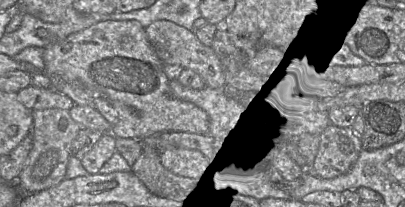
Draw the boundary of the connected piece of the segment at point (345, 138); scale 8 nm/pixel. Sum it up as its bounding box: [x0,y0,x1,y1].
[311,125,362,178]

